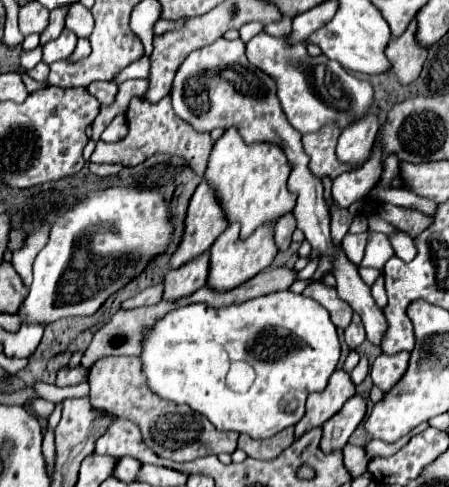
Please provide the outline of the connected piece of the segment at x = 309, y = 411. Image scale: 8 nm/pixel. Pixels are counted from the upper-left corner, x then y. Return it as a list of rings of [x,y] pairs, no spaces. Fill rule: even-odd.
[[[336,369],[328,381],[328,387],[322,393],[312,393],[306,403],[304,417],[296,423],[296,437],[312,427],[320,427],[334,413],[340,411],[346,399],[356,395],[356,385],[350,379],[350,373],[344,369]]]

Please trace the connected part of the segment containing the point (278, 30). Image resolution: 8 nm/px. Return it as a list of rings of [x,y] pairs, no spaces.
[[[282,17],[282,21],[266,25],[266,27],[264,27],[264,31],[266,31],[268,35],[276,35],[276,37],[286,37],[286,35],[290,33],[290,21],[292,21],[292,17]]]

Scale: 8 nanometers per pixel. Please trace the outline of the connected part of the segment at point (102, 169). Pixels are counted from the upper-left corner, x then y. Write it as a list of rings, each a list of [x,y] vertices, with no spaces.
[[[90,163],[88,169],[90,169],[90,173],[98,175],[98,177],[108,177],[108,175],[120,173],[120,171],[122,171],[122,165],[104,165],[104,163],[96,165],[96,163]]]

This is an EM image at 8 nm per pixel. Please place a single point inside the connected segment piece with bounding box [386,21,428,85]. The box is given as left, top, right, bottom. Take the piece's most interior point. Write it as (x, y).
(406, 59)

